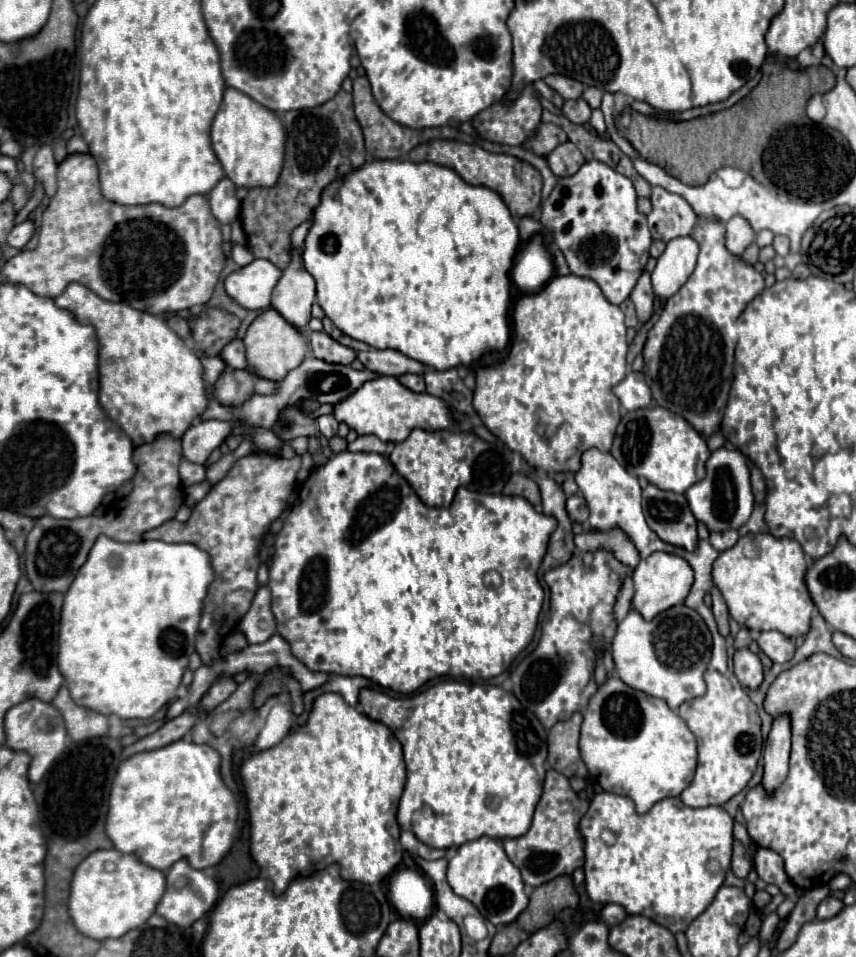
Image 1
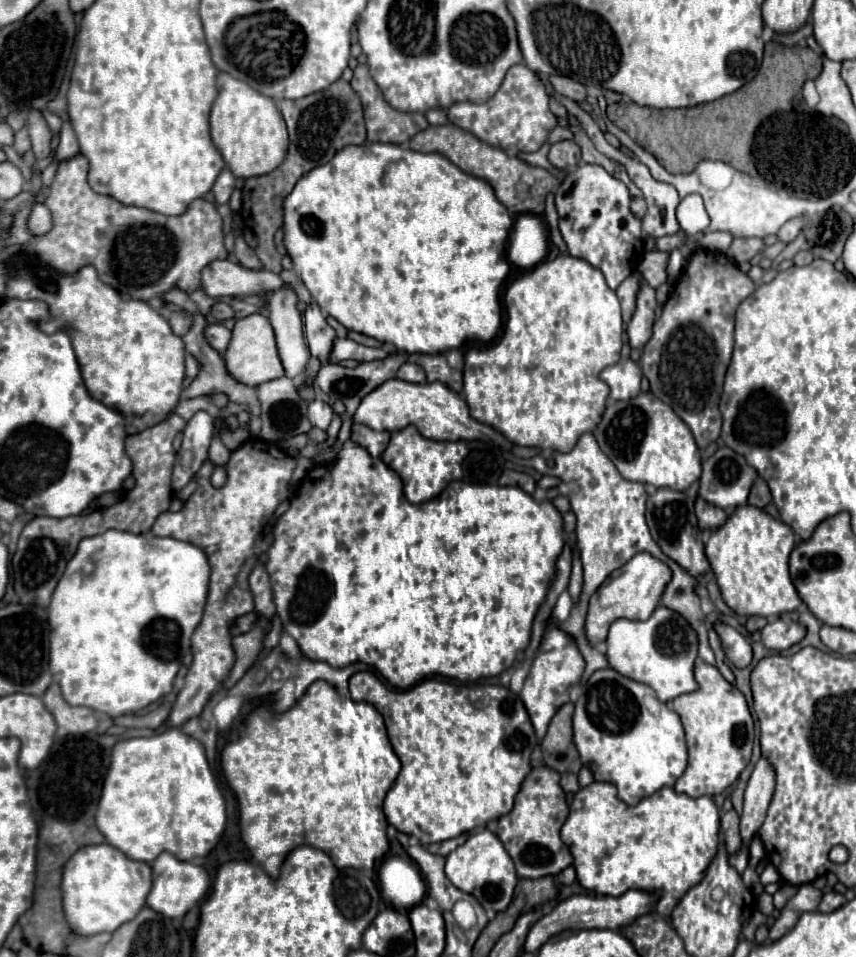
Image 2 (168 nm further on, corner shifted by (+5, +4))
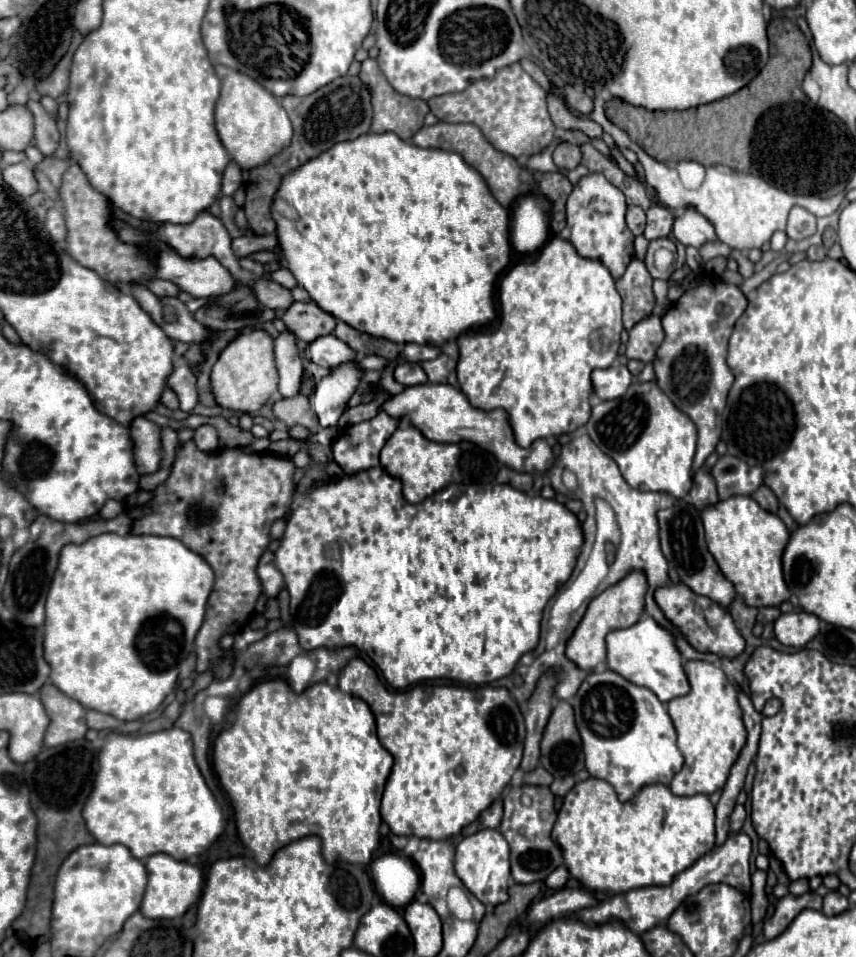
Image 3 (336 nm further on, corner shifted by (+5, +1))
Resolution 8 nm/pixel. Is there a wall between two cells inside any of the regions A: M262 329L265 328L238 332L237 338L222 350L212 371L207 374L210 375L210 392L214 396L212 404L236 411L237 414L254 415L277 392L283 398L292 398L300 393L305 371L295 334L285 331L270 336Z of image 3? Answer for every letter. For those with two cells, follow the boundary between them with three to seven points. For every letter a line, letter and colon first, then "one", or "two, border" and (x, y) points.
A: two, border (274, 336), (273, 352), (278, 374), (278, 391)

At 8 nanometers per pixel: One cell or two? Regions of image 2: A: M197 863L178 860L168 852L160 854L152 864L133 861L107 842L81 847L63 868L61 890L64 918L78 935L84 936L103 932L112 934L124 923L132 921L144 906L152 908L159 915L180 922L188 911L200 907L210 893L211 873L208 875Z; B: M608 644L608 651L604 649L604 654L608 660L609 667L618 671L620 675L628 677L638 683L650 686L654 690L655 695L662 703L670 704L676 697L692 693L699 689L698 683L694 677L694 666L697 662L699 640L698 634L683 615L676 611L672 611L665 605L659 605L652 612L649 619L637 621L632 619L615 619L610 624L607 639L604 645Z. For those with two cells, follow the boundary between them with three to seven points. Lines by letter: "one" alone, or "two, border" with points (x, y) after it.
A: two, border (151, 864), (152, 882), (145, 898), (147, 905)
B: one

